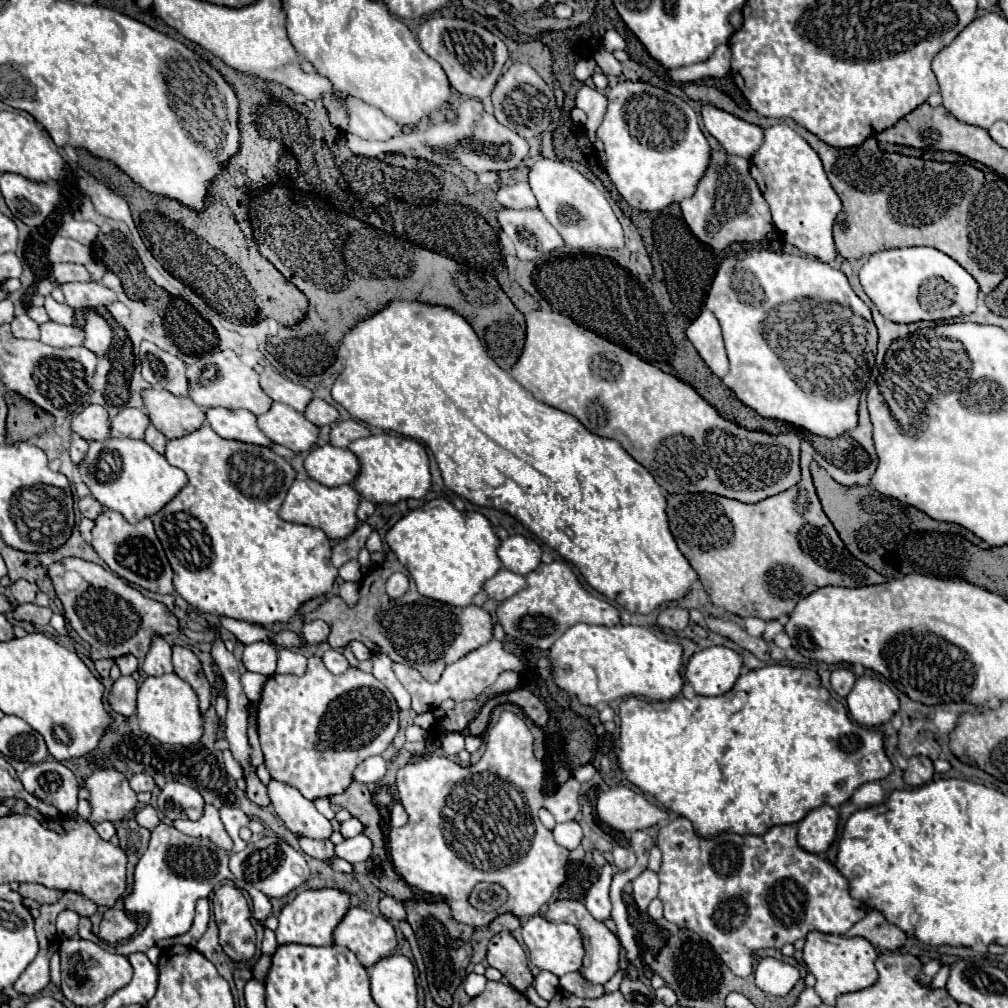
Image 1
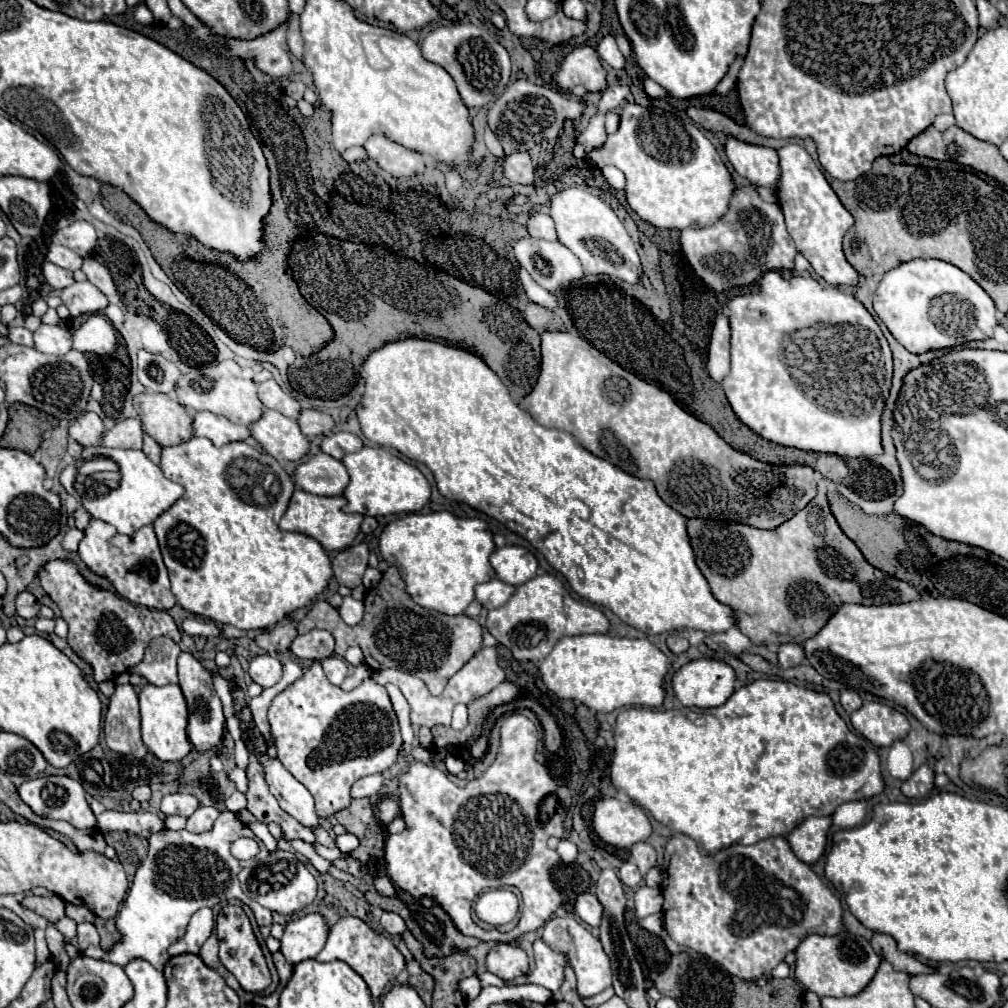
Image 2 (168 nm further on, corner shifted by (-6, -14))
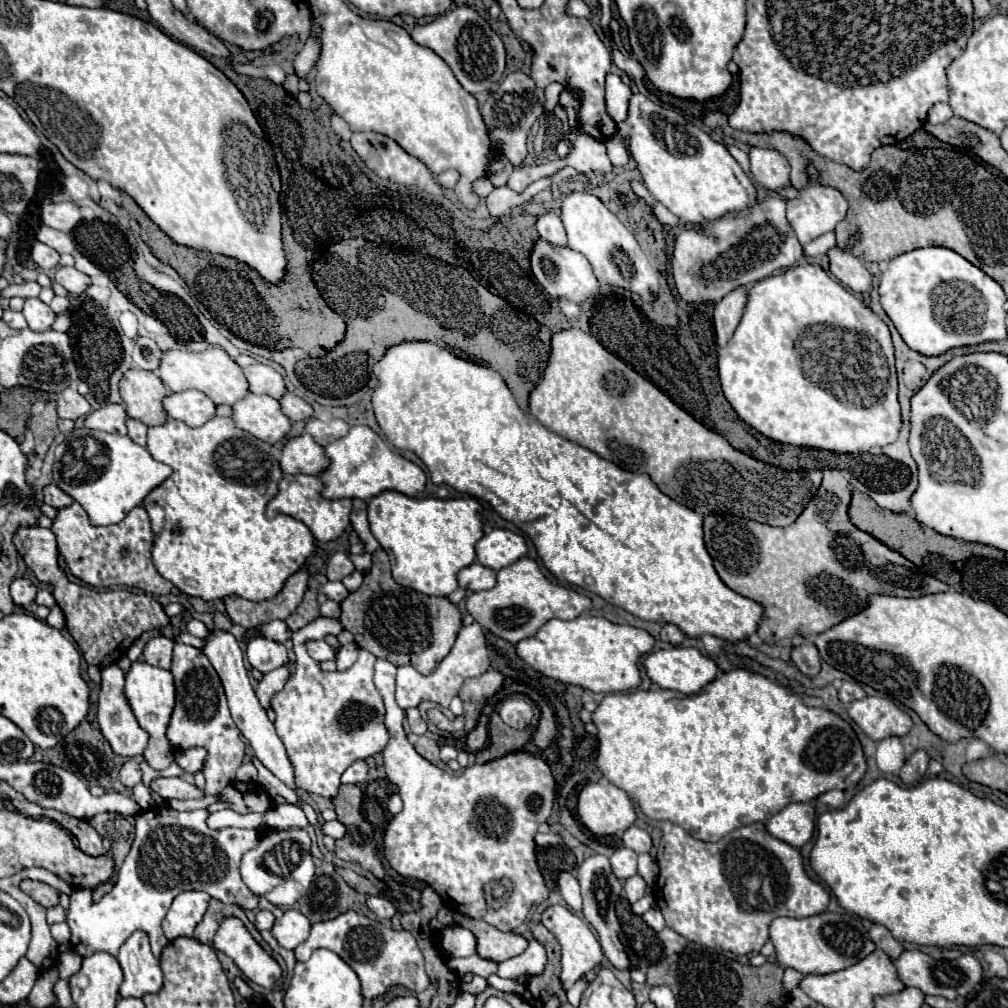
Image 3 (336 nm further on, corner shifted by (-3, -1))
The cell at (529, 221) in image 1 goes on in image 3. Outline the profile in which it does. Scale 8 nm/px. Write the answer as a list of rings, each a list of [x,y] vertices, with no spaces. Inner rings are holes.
[[[539,240],[531,252],[531,268],[539,284],[555,298],[565,298],[575,304],[583,304],[587,298],[599,294],[599,282],[591,270],[587,258],[571,248],[555,248],[547,240]]]

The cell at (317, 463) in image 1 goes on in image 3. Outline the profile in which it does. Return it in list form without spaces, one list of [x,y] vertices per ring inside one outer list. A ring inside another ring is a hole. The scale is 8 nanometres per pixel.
[[[301,434],[295,438],[289,438],[283,444],[281,458],[279,458],[281,470],[285,474],[319,474],[327,468],[329,460],[323,452],[323,448],[309,436]]]

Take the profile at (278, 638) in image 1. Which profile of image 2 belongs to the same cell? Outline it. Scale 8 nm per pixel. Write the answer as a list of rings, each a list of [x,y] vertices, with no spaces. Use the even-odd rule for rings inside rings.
[[[284,619],[282,623],[274,625],[272,629],[264,631],[256,637],[256,645],[262,647],[270,655],[284,655],[290,651],[290,643],[296,639],[296,627],[290,619]]]

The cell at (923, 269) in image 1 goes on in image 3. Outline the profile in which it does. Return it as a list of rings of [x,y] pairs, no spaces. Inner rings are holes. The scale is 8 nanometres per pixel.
[[[929,246],[893,258],[881,274],[879,296],[903,342],[923,356],[939,356],[959,346],[1007,340],[1007,298],[1003,288],[949,248]]]

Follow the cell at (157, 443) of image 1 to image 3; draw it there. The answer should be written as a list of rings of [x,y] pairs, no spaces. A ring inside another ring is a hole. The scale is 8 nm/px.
[[[127,418],[127,434],[129,438],[139,444],[139,446],[145,446],[145,440],[147,440],[147,426],[139,420],[133,420],[133,418]]]

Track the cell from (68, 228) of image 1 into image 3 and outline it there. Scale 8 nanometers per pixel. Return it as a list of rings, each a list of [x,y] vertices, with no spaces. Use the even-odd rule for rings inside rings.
[[[43,202],[41,220],[45,226],[51,226],[61,232],[71,232],[81,222],[79,206],[75,202]]]

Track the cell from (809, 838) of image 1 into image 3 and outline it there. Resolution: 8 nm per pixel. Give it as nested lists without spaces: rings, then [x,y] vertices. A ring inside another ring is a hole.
[[[787,804],[781,812],[773,814],[765,826],[773,838],[801,848],[813,836],[815,810],[811,804]]]

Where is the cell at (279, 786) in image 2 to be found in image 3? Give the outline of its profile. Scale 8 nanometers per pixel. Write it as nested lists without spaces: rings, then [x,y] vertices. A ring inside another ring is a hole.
[[[213,628],[209,630],[207,638],[205,638],[205,646],[203,646],[203,652],[205,656],[209,658],[209,662],[213,664],[213,668],[217,670],[221,682],[223,682],[223,688],[225,688],[225,694],[227,694],[227,700],[229,700],[229,708],[231,708],[231,716],[237,724],[237,728],[241,730],[241,734],[247,738],[247,742],[251,744],[255,756],[259,758],[259,762],[269,770],[273,772],[279,780],[283,780],[289,788],[295,788],[295,778],[293,778],[293,766],[287,758],[287,752],[285,752],[285,746],[283,742],[279,740],[277,732],[275,732],[275,726],[273,722],[267,718],[267,712],[265,708],[261,706],[251,682],[249,682],[249,674],[247,674],[247,668],[243,664],[243,652],[239,648],[239,642],[235,640],[233,634],[225,632],[225,630],[219,630],[219,628]]]

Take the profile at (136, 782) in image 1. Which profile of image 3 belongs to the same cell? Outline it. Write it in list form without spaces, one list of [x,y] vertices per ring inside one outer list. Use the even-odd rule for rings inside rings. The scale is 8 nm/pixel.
[[[129,760],[121,766],[121,772],[119,772],[119,780],[123,786],[127,788],[133,788],[135,784],[141,782],[141,770],[139,770],[139,764],[137,760]]]

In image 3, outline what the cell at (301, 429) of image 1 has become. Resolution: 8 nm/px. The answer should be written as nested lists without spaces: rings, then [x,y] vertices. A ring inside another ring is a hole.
[[[247,394],[243,400],[235,402],[233,408],[233,422],[241,430],[247,430],[255,438],[275,444],[291,428],[291,420],[281,412],[279,400],[271,396],[257,396],[257,394]]]

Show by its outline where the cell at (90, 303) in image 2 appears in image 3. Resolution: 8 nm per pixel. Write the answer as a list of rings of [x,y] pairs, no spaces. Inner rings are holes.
[[[57,268],[55,272],[55,282],[59,282],[61,286],[65,286],[69,290],[69,294],[81,294],[87,290],[87,286],[91,284],[91,278],[75,268]]]

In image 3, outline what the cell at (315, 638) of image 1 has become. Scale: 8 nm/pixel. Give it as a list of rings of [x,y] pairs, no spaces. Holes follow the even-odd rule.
[[[271,620],[271,622],[263,622],[259,624],[255,630],[245,630],[243,638],[253,638],[253,636],[265,636],[269,640],[275,642],[287,642],[291,638],[291,630],[287,628],[287,624],[283,620]]]

